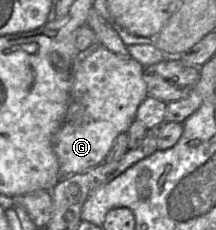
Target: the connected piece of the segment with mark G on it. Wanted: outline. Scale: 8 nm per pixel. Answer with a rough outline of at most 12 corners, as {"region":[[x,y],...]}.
{"region":[[83,53],[52,141],[61,178],[101,164],[147,97],[144,67]]}

